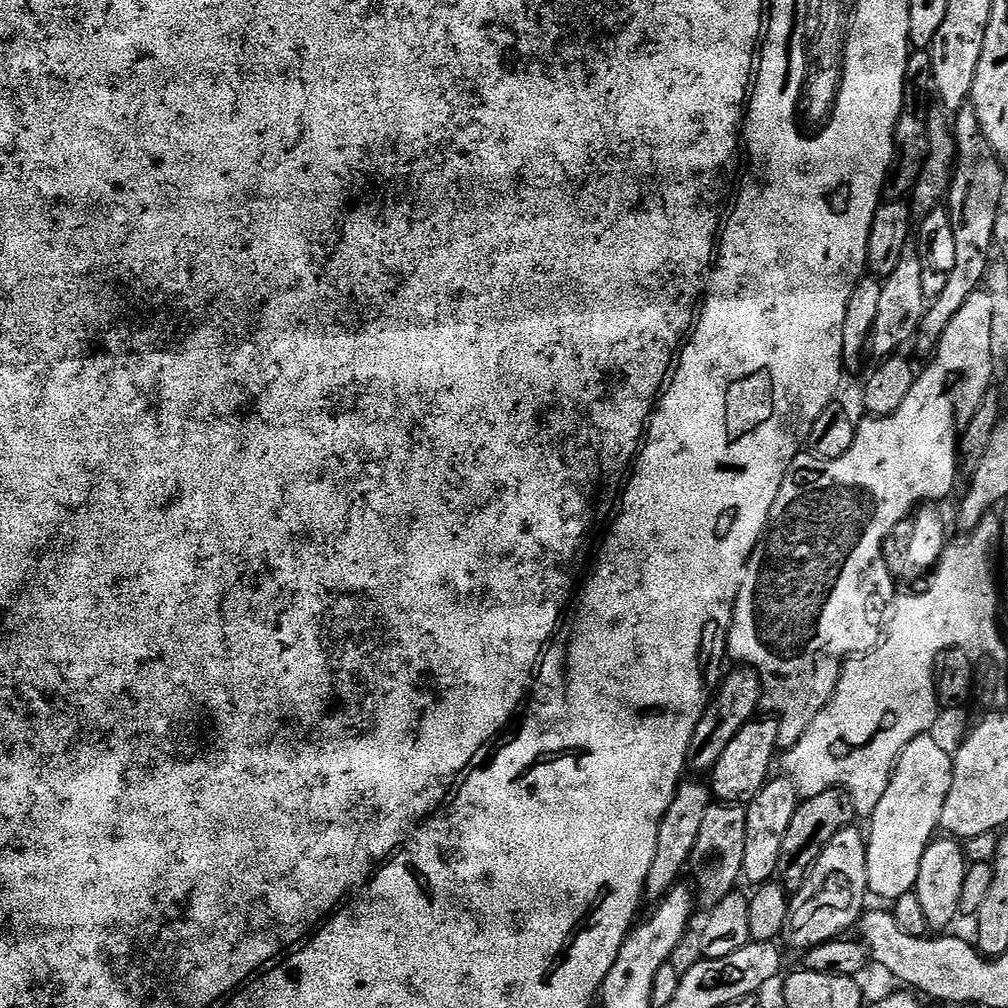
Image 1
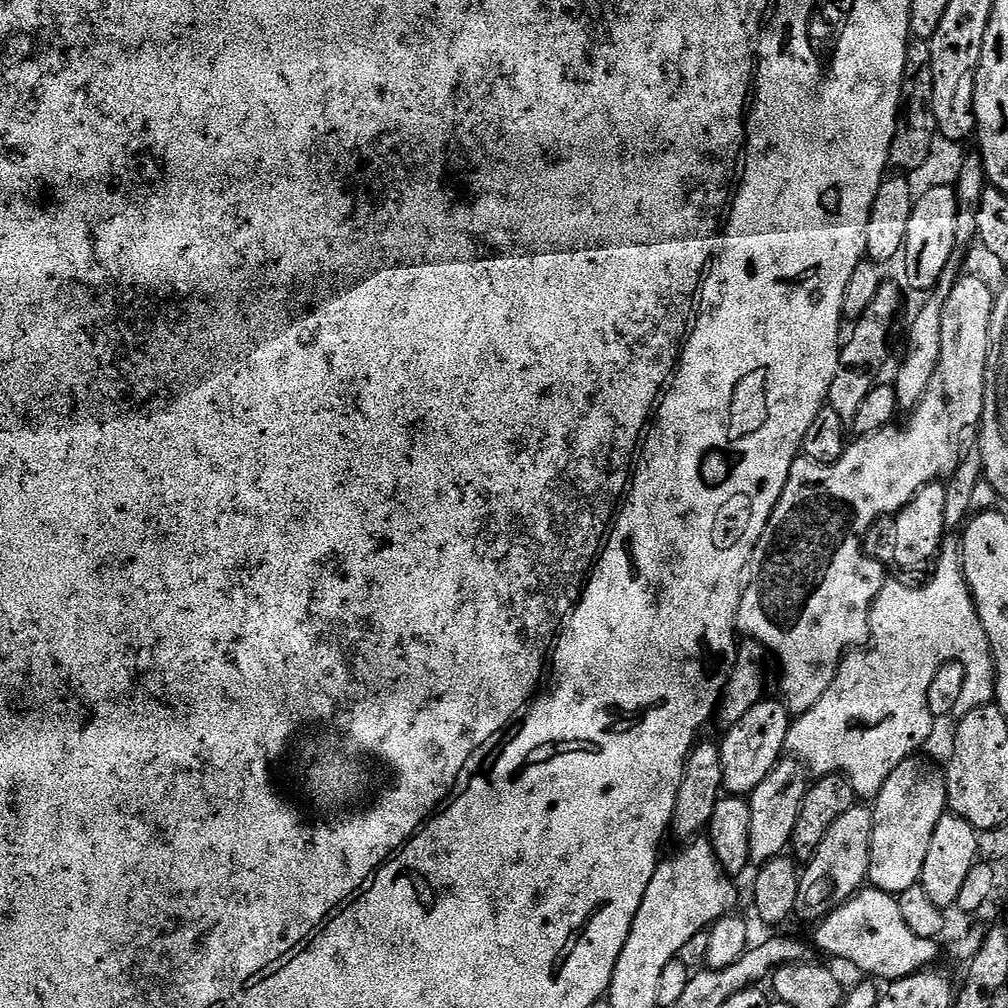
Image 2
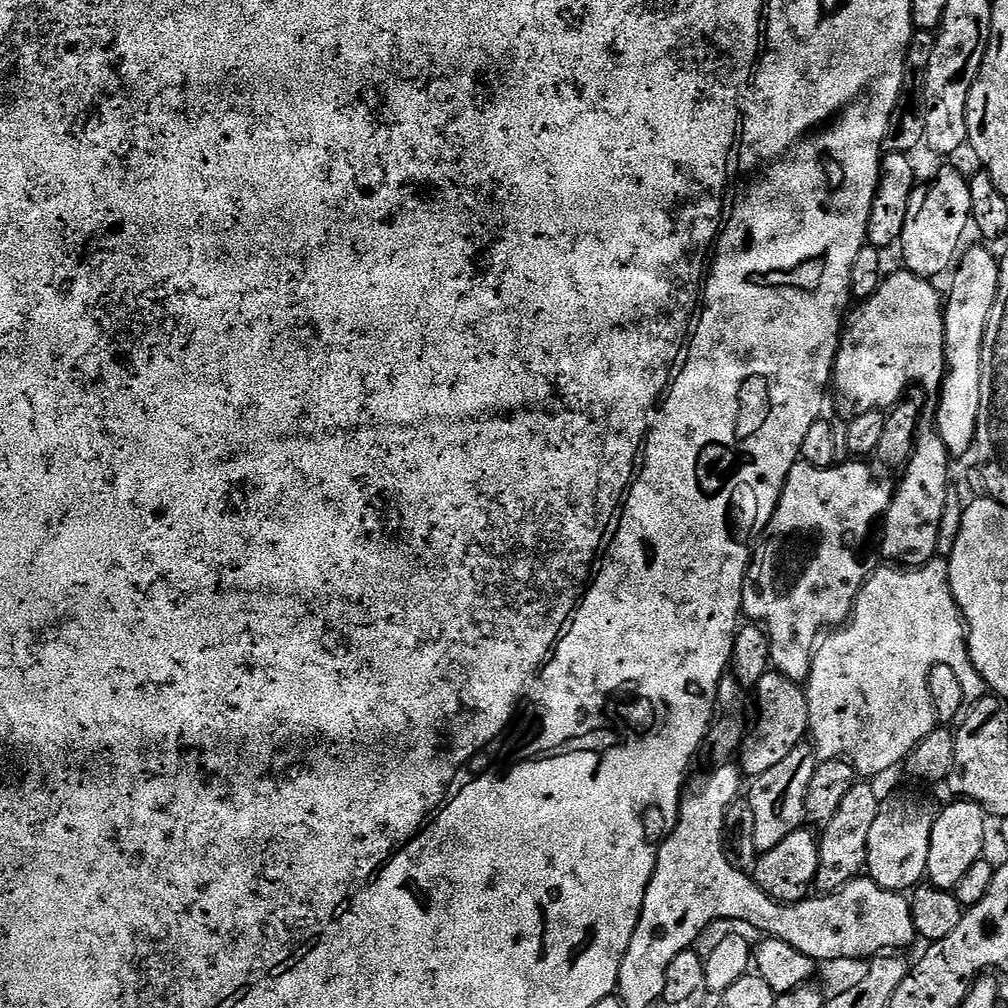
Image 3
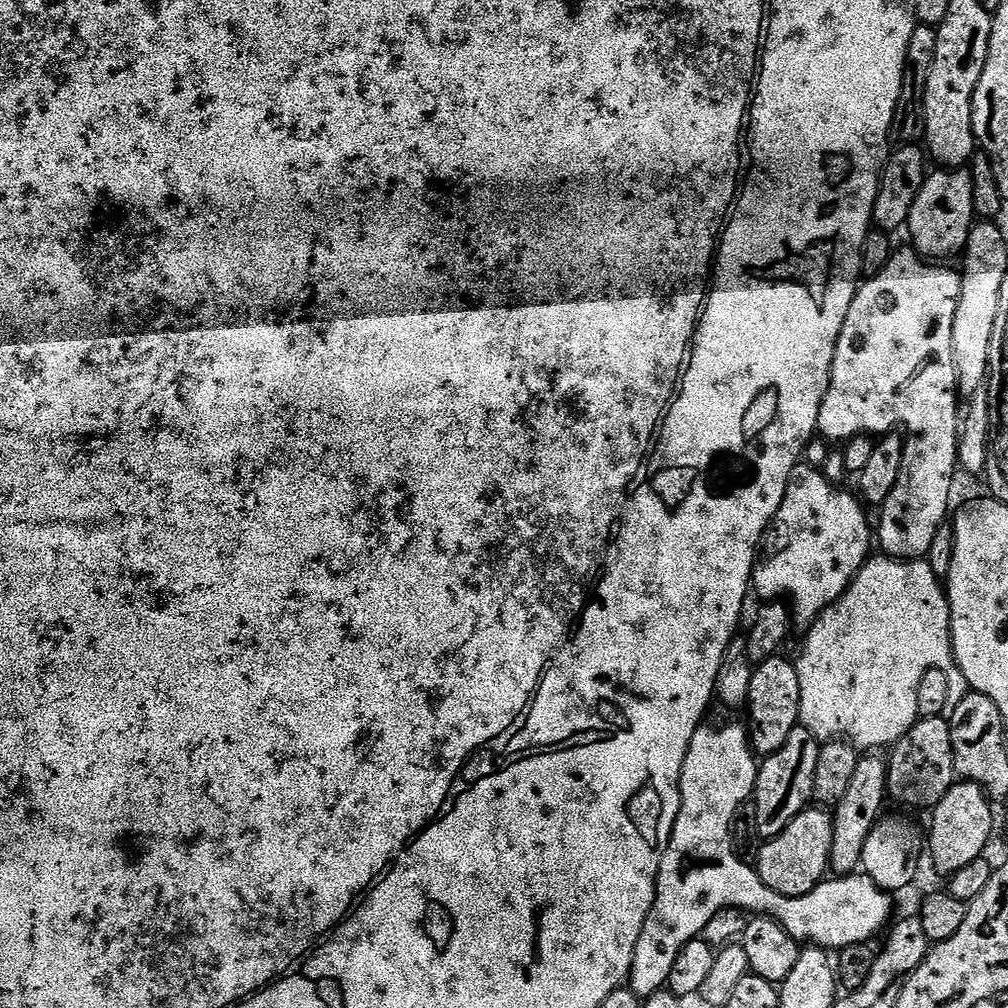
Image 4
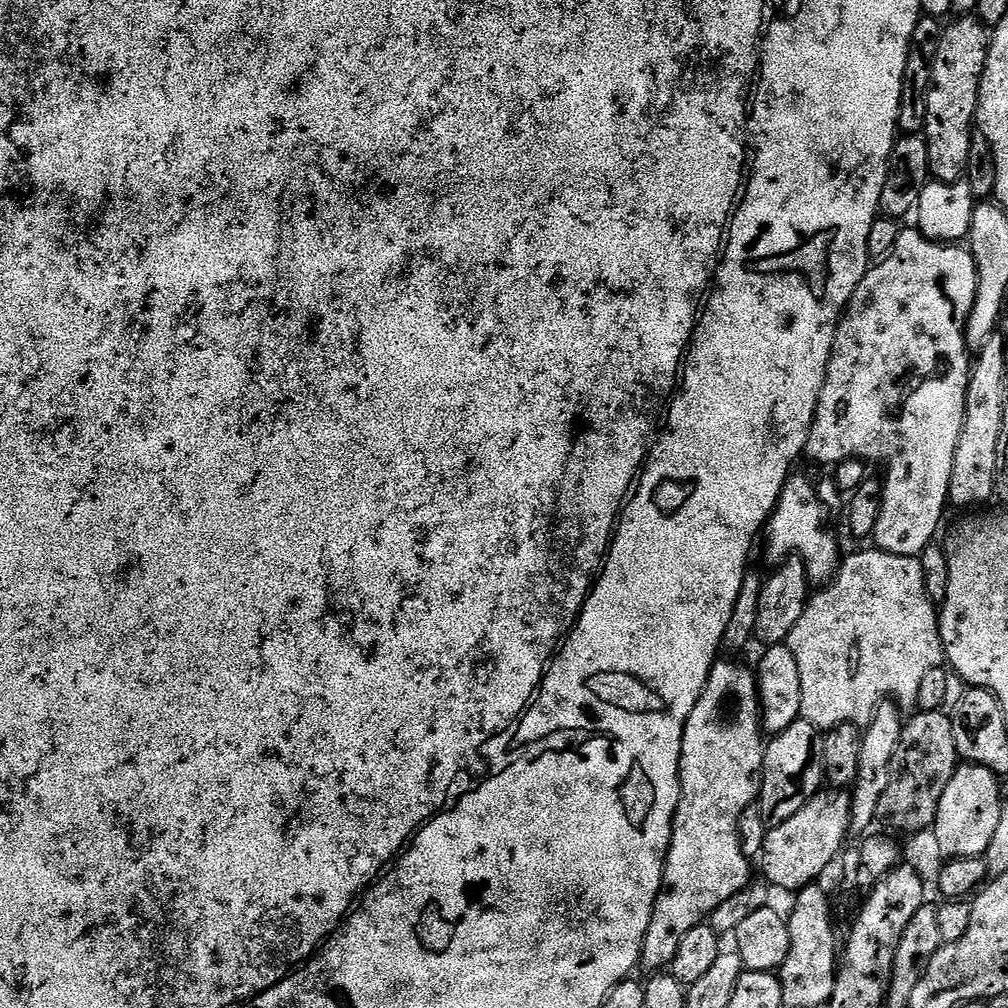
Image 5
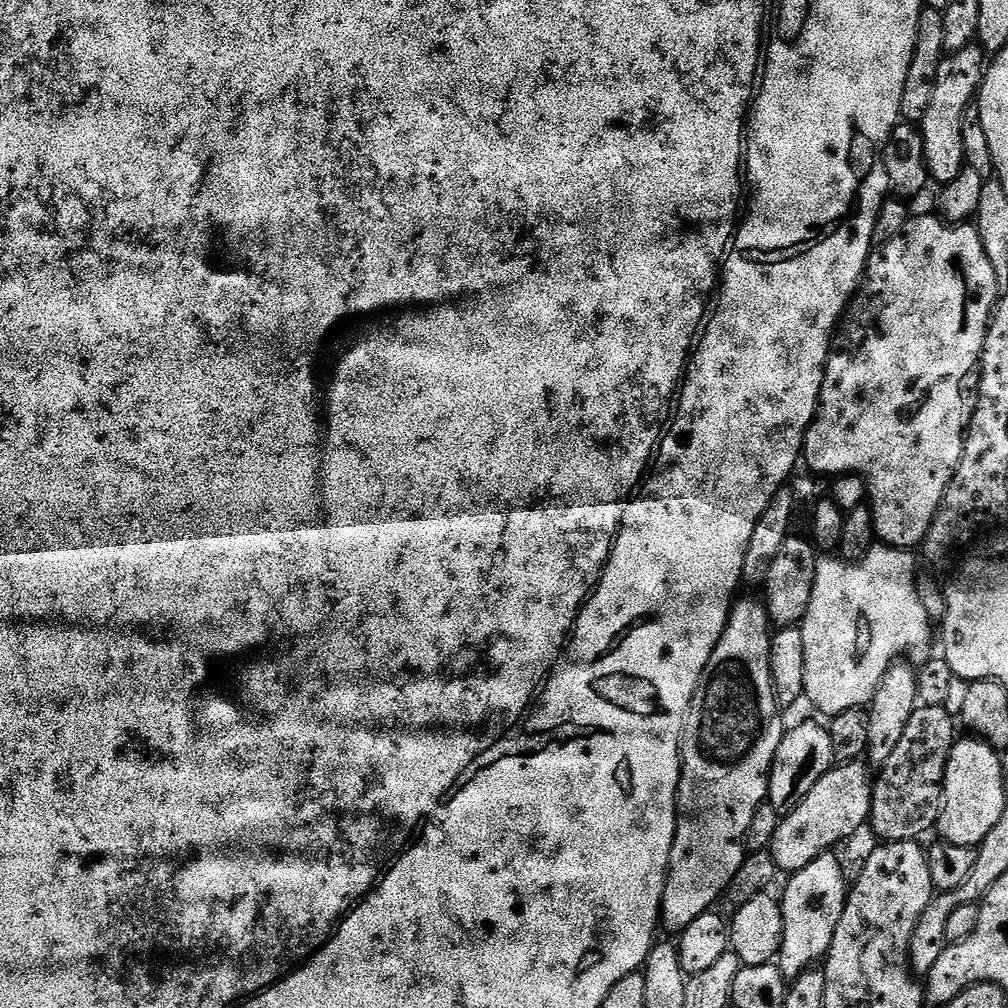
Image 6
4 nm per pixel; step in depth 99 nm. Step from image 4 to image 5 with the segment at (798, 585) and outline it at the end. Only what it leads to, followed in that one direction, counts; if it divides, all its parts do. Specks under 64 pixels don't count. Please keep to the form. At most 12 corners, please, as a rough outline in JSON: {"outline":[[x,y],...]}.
{"outline":[[789,476],[766,525],[768,560],[799,556],[827,585],[842,551],[816,484]]}

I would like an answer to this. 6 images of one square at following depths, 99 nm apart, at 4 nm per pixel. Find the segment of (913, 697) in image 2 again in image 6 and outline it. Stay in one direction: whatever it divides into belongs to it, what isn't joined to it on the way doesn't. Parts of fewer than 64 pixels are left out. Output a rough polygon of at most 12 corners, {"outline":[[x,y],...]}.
{"outline":[[911,551],[817,559],[798,627],[804,695],[831,718],[923,657]]}

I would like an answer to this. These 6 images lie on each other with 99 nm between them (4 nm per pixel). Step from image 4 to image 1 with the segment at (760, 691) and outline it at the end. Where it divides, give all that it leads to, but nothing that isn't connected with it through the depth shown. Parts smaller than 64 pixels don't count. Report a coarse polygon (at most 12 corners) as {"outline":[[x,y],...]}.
{"outline":[[749,722],[710,773],[719,803],[747,805],[768,783],[782,740]]}

